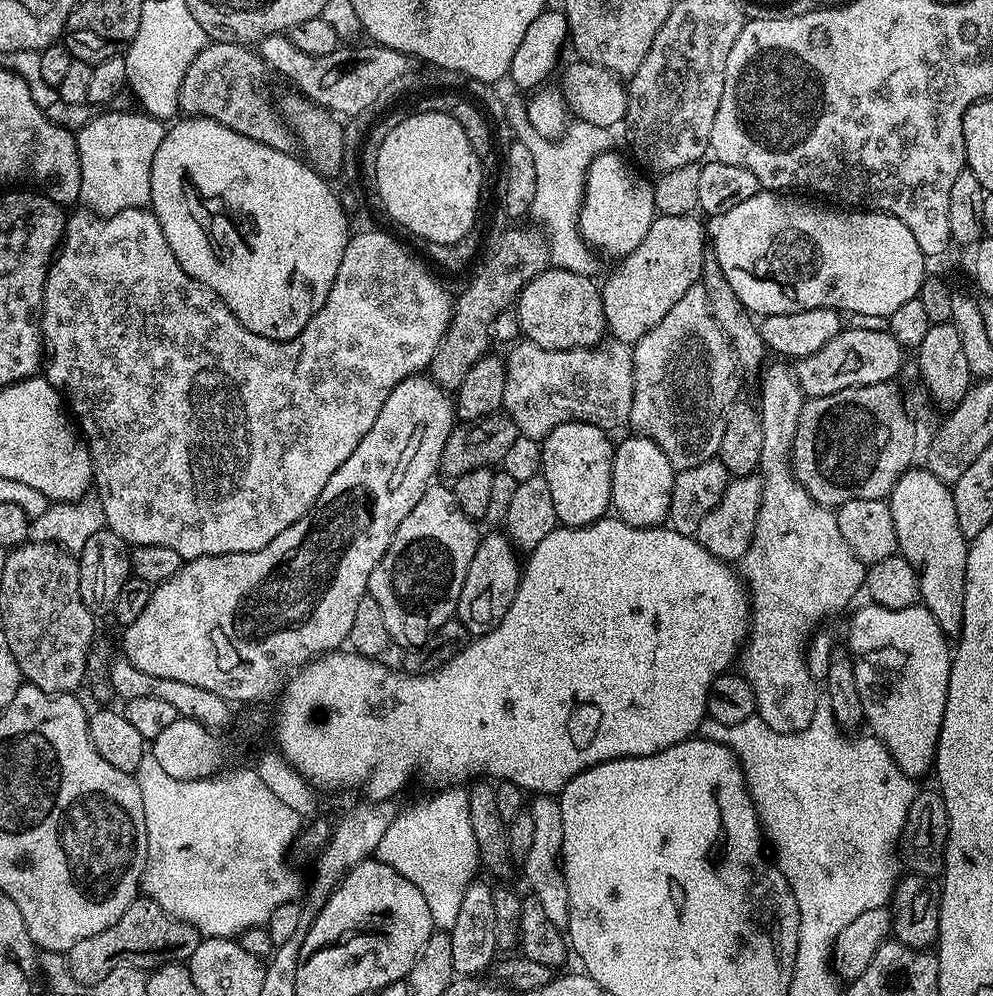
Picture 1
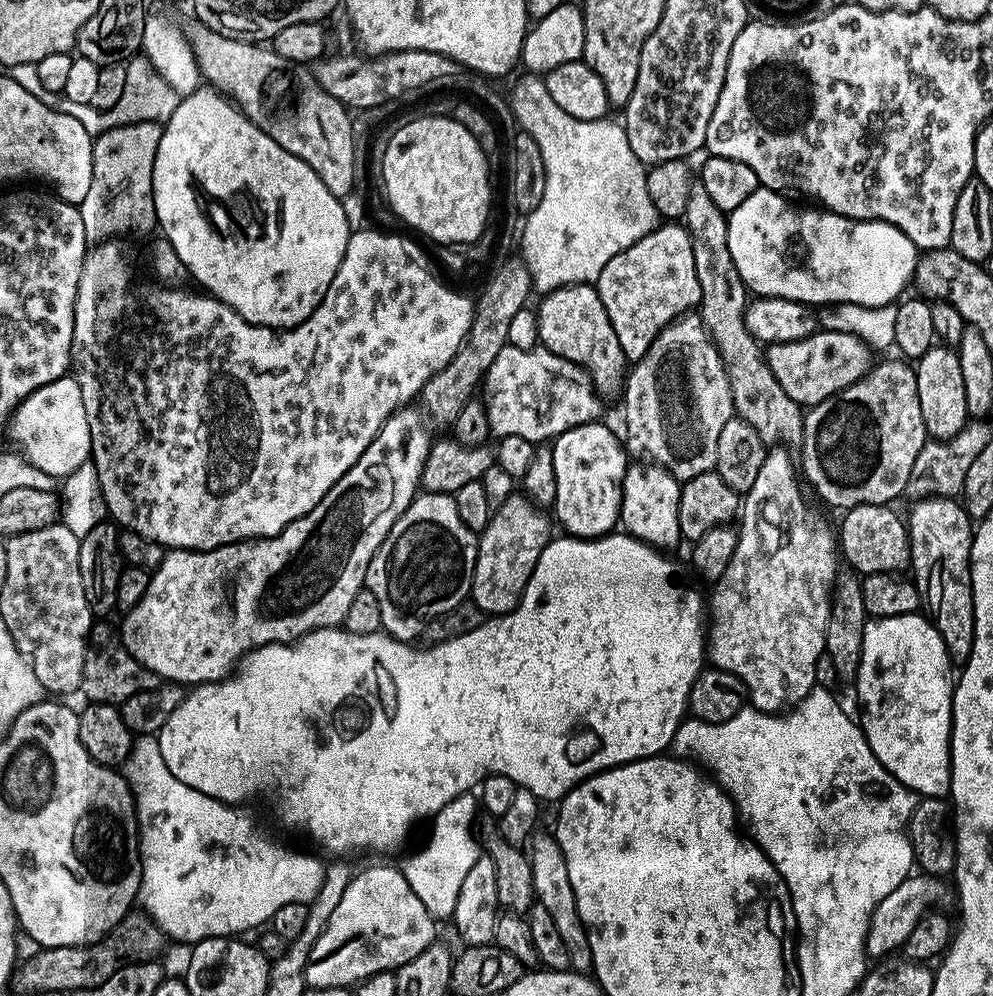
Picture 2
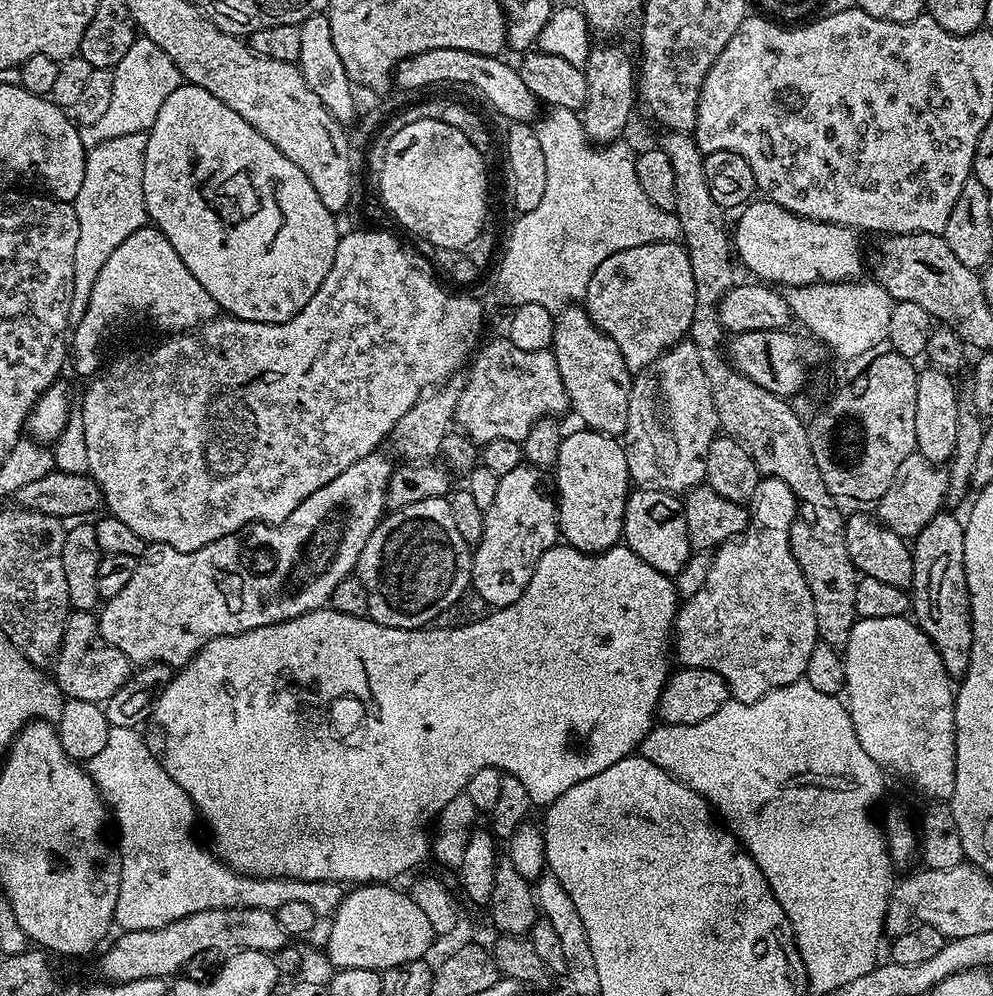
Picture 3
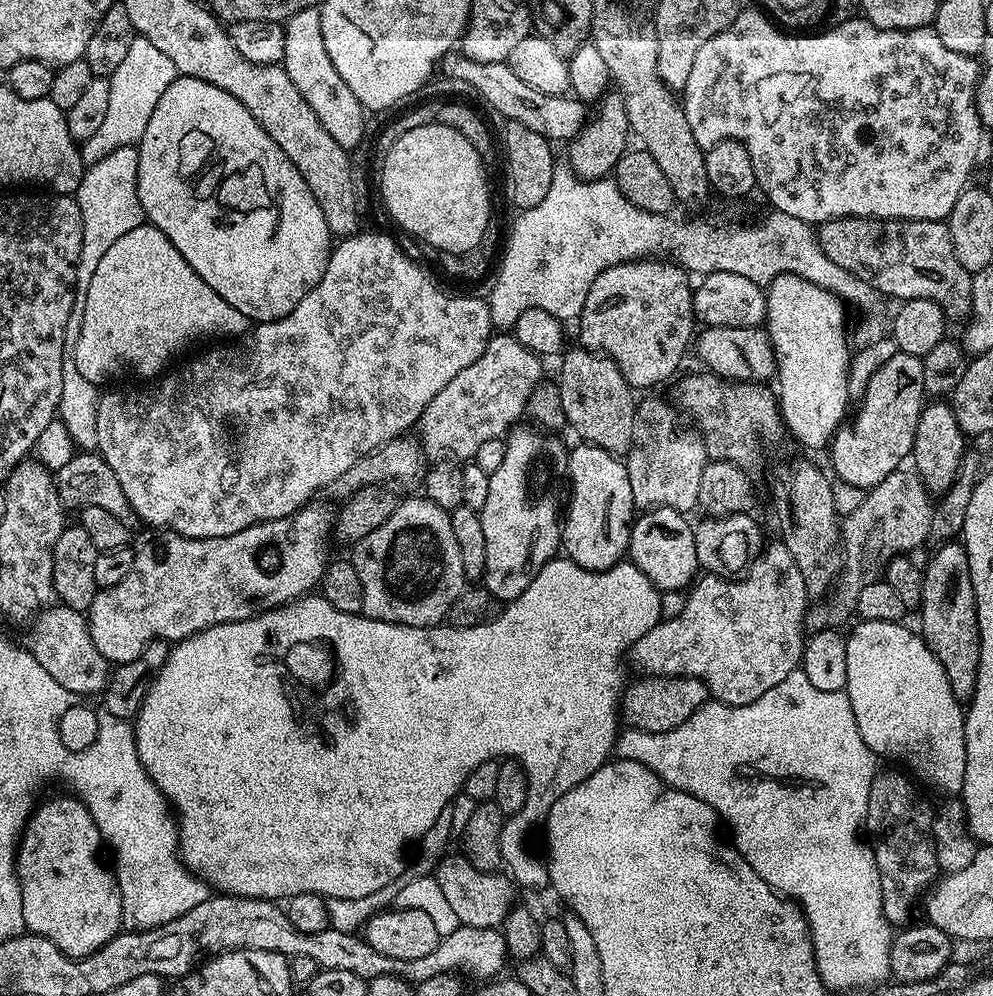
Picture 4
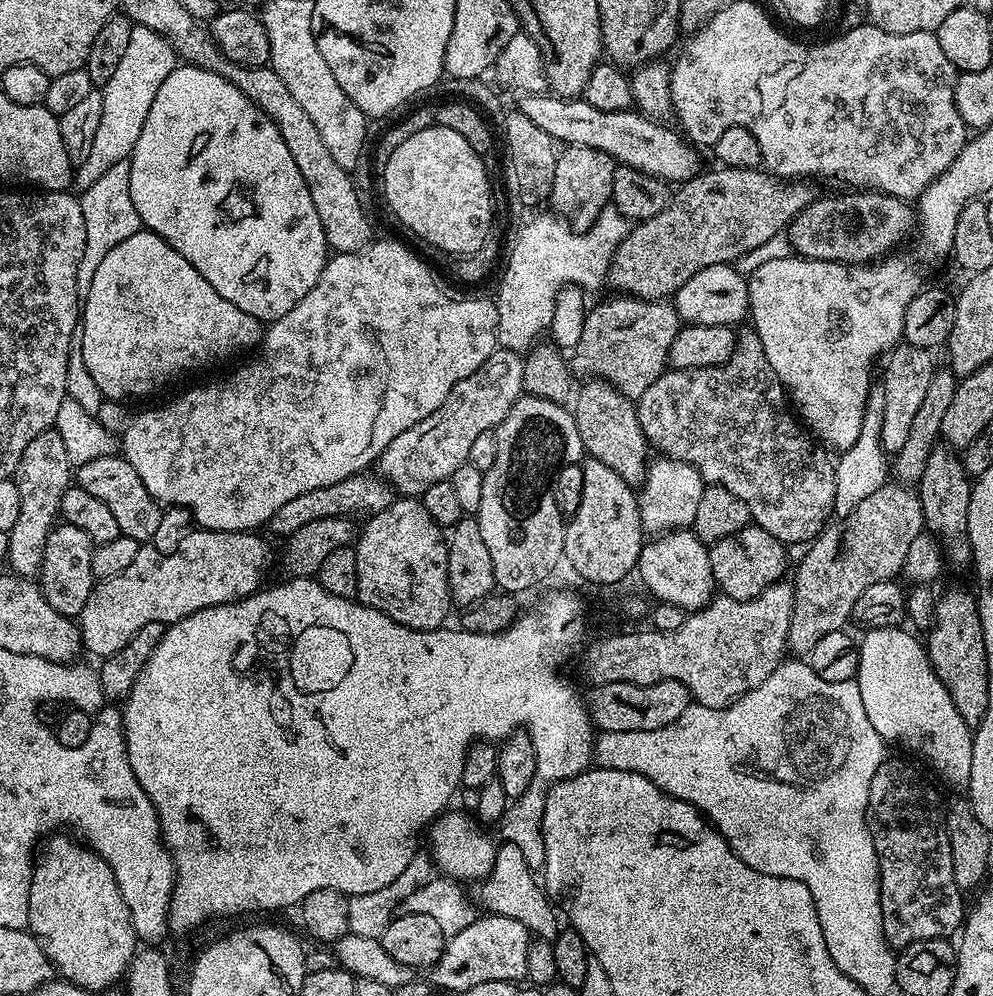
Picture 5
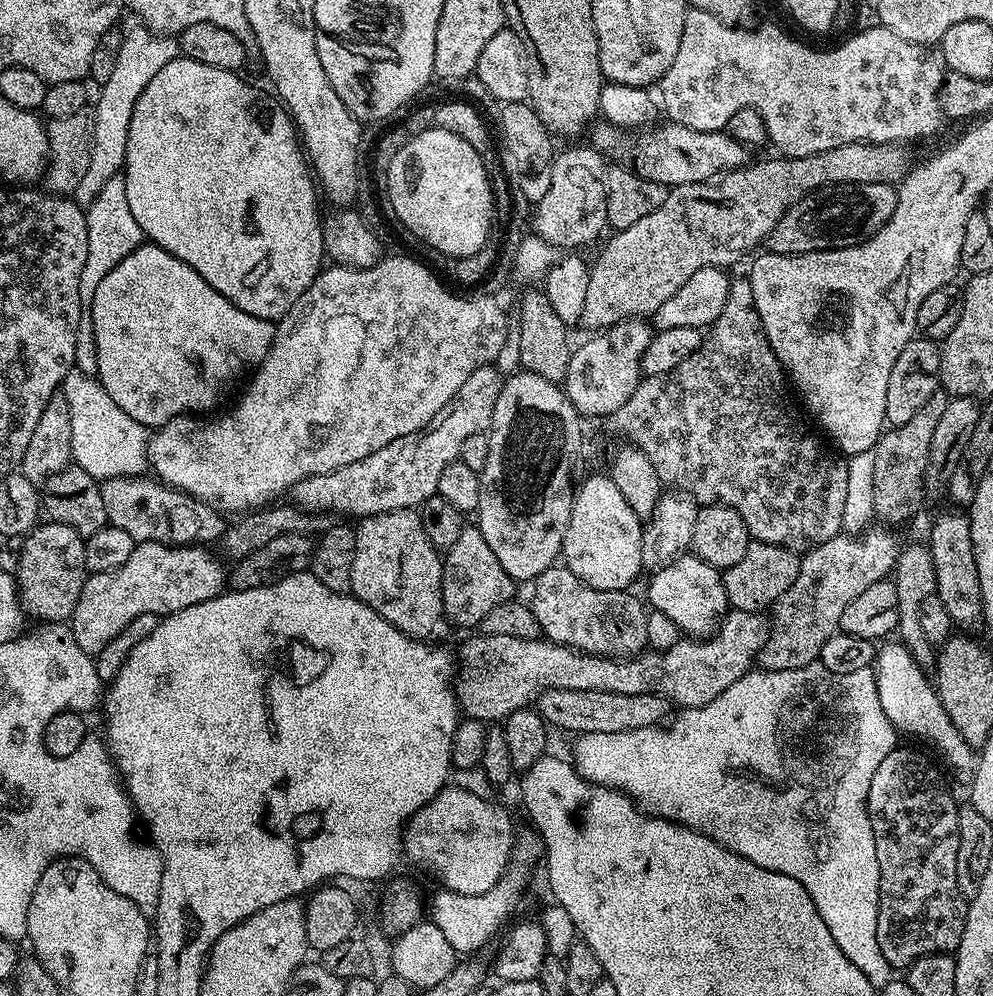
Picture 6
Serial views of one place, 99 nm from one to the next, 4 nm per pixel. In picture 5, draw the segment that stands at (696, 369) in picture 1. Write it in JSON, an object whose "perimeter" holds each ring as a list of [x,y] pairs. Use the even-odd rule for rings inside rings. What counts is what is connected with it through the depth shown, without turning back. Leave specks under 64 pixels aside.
{"perimeter":[[[661,455],[648,466],[644,483],[638,488],[640,526],[648,534],[667,534],[677,530],[691,529],[694,514],[698,514],[698,502],[706,487],[704,479],[690,466],[671,456]]]}

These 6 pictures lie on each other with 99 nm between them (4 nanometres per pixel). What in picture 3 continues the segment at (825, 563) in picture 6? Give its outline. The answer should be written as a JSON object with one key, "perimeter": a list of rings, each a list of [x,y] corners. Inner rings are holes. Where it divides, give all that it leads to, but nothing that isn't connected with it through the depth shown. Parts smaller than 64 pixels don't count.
{"perimeter":[[[912,453],[898,466],[889,490],[877,501],[877,519],[904,539],[915,539],[943,509],[947,501],[948,486],[949,476],[945,467],[932,465],[928,460],[922,459],[919,453]]]}

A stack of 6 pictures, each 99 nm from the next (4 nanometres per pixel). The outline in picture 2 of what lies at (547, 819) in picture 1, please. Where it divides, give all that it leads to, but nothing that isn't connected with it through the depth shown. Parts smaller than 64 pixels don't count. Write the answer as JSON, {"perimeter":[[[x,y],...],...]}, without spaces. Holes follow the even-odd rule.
{"perimeter":[[[537,831],[531,837],[530,849],[527,853],[528,860],[532,863],[532,894],[535,903],[554,918],[554,927],[558,934],[562,934],[562,942],[568,951],[568,959],[575,971],[587,973],[592,966],[592,955],[588,949],[588,939],[584,927],[580,924],[578,910],[574,902],[574,890],[570,886],[570,878],[566,874],[566,864],[560,853],[553,835]]]}

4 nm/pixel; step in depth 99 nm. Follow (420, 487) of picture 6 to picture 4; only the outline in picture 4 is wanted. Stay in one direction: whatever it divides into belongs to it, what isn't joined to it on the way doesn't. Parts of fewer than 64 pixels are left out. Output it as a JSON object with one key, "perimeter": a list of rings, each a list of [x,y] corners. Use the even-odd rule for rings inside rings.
{"perimeter":[[[493,335],[478,362],[470,362],[426,406],[418,425],[421,448],[432,458],[447,454],[464,462],[475,457],[482,442],[501,439],[519,421],[516,419],[525,415],[530,394],[542,382],[544,368],[540,364],[541,357],[526,350],[515,335]]]}

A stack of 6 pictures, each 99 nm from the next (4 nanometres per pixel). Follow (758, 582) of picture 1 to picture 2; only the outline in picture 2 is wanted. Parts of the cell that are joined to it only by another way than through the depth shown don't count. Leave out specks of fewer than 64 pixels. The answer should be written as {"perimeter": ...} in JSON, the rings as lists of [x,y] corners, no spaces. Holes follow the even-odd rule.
{"perimeter":[[[772,446],[769,447],[767,451],[765,451],[764,461],[762,462],[762,466],[758,470],[758,478],[754,478],[754,486],[750,486],[750,490],[746,493],[743,493],[742,496],[742,511],[739,513],[738,516],[738,531],[736,534],[736,545],[734,546],[734,552],[730,554],[728,565],[726,565],[725,568],[721,570],[720,576],[717,577],[717,579],[711,585],[712,601],[707,601],[706,604],[707,611],[710,613],[710,620],[712,616],[712,625],[709,623],[706,628],[706,656],[707,659],[710,661],[711,667],[720,668],[721,670],[723,670],[723,672],[729,672],[730,674],[734,674],[735,676],[737,676],[737,678],[741,682],[743,691],[746,693],[747,703],[751,705],[751,707],[757,712],[770,712],[773,714],[779,713],[781,710],[787,709],[789,706],[795,705],[797,702],[803,700],[804,697],[807,696],[814,687],[814,679],[816,677],[816,665],[819,659],[822,657],[822,653],[824,652],[824,634],[821,625],[819,623],[816,625],[816,608],[822,607],[821,609],[823,609],[825,605],[829,603],[830,595],[828,596],[828,587],[831,586],[832,579],[834,579],[836,576],[836,560],[838,561],[837,537],[834,535],[833,529],[832,532],[830,529],[828,529],[828,524],[826,521],[823,520],[822,517],[815,516],[815,514],[812,513],[810,509],[808,509],[808,504],[806,501],[804,501],[803,494],[800,493],[801,481],[798,479],[797,465],[796,468],[794,465],[792,465],[792,460],[790,457],[788,457],[787,451],[789,452],[789,449],[784,446]]]}

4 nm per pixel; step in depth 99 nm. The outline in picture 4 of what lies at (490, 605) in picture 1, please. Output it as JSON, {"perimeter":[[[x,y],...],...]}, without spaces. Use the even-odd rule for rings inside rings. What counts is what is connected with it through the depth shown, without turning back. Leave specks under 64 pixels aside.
{"perimeter":[[[532,426],[520,427],[513,427],[507,433],[504,440],[506,455],[502,458],[502,466],[490,474],[490,498],[486,498],[486,506],[482,506],[480,511],[482,534],[486,537],[486,566],[482,584],[501,602],[511,602],[521,596],[526,586],[534,582],[538,570],[542,570],[542,566],[546,566],[562,548],[562,516],[556,513],[556,492],[552,487],[556,484],[556,471],[559,468],[561,471],[566,447],[559,440],[559,435]]]}

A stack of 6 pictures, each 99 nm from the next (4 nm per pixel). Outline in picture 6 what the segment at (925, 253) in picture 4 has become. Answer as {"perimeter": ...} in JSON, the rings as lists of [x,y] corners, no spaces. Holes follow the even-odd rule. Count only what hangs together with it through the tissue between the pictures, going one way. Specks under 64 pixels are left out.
{"perimeter":[[[833,184],[827,190],[811,192],[806,198],[794,202],[778,226],[770,230],[767,251],[774,254],[797,256],[807,252],[821,252],[827,248],[845,248],[868,240],[894,214],[896,188],[890,184]]]}

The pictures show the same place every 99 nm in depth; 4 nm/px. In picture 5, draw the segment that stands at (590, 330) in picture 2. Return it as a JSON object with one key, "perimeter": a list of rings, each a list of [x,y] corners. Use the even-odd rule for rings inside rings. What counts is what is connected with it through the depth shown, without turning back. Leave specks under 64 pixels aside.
{"perimeter":[[[588,378],[583,382],[585,384],[581,388],[579,385],[574,392],[574,415],[578,438],[582,438],[585,453],[591,459],[602,462],[602,466],[610,466],[610,470],[628,484],[643,484],[650,463],[650,445],[636,417],[635,403],[605,380]]]}

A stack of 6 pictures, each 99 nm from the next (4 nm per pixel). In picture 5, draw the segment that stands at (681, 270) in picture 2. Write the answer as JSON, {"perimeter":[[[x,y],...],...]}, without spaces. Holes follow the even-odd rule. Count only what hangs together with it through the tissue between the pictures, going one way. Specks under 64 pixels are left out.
{"perimeter":[[[623,294],[611,298],[613,300],[604,300],[597,308],[588,308],[588,316],[582,326],[582,338],[578,338],[578,346],[574,350],[573,356],[576,357],[571,357],[570,364],[577,373],[585,372],[585,377],[605,380],[635,402],[642,394],[646,394],[646,390],[650,390],[650,386],[654,386],[654,382],[669,367],[670,346],[681,330],[682,321],[676,313],[675,303],[668,300],[637,300],[634,296]]]}

